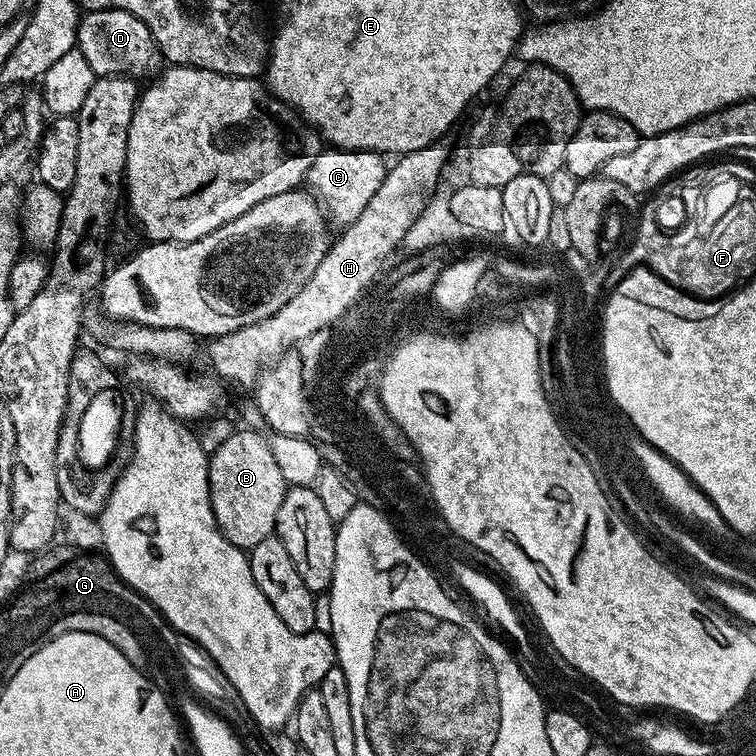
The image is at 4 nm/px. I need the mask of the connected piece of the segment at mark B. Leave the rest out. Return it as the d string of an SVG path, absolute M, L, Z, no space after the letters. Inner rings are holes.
M240 430L233 431L230 438L226 438L226 442L222 442L222 446L218 446L218 450L214 450L208 457L208 481L210 482L210 502L214 510L214 518L218 522L220 532L230 541L234 546L250 550L254 546L258 546L258 542L262 542L262 538L273 535L276 531L276 519L278 518L278 510L284 501L284 494L286 491L286 483L282 476L282 472L278 468L277 462L274 460L274 454L271 453L271 446L269 444L269 437L259 436L256 432L240 432Z

